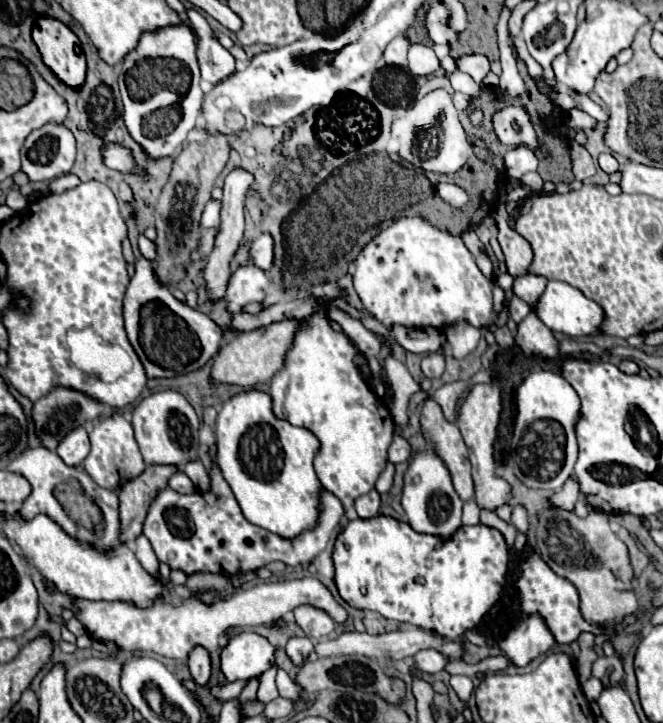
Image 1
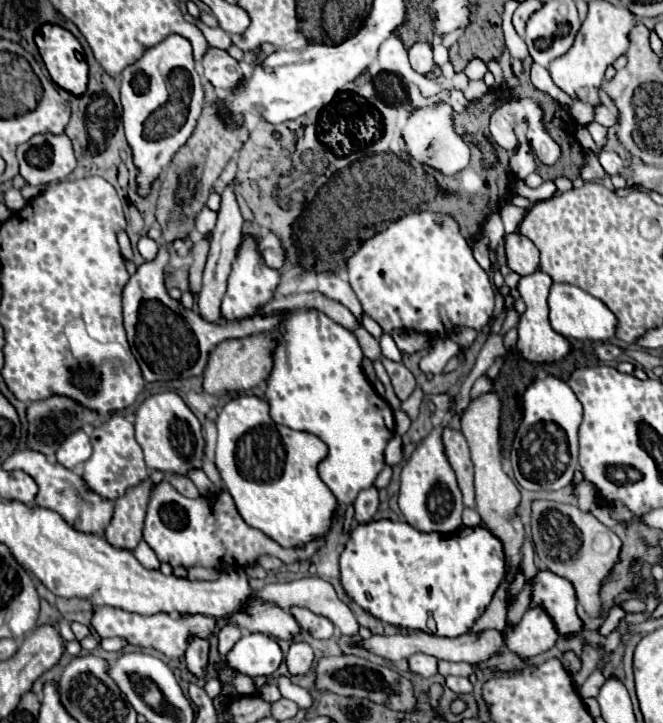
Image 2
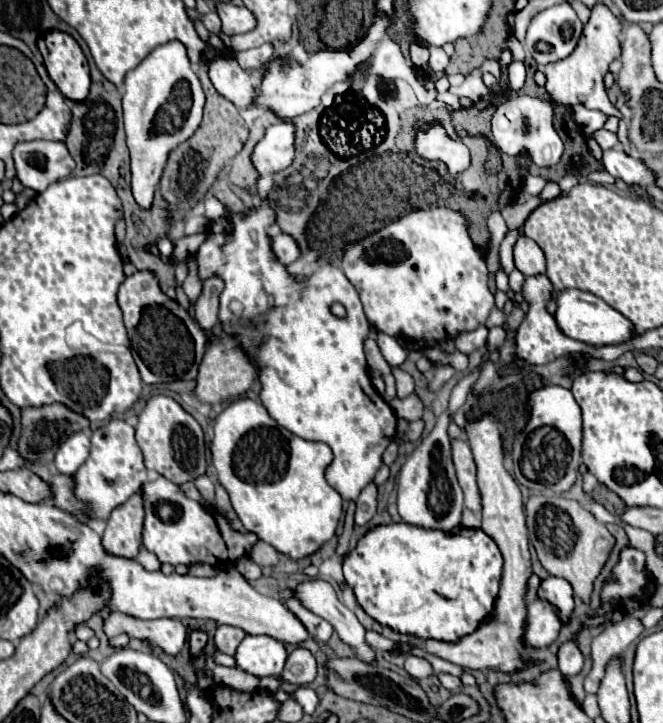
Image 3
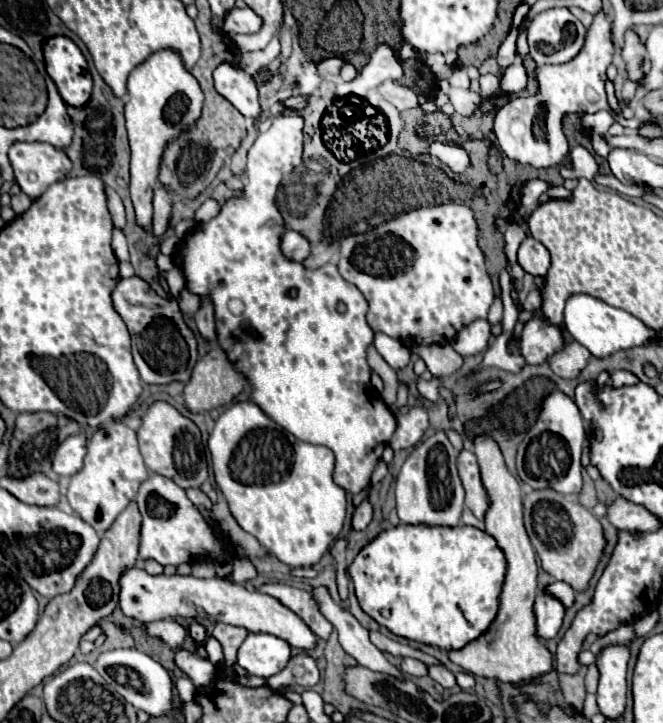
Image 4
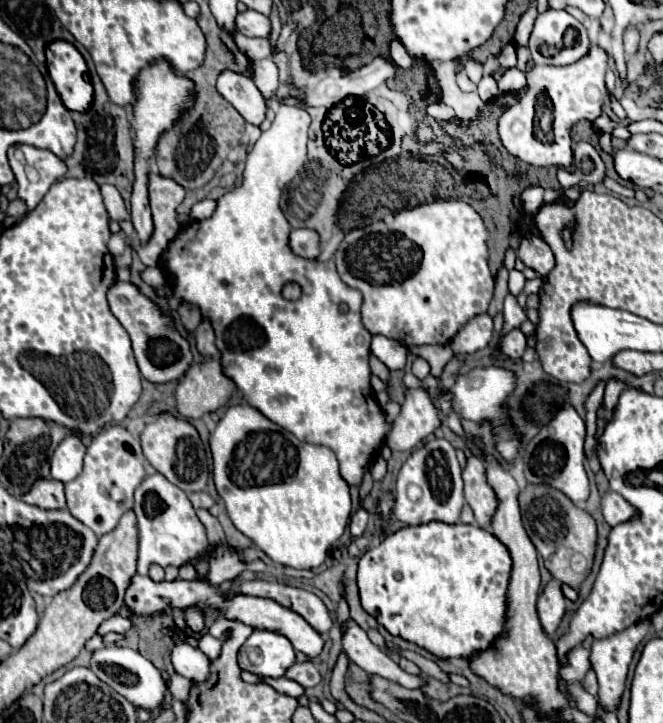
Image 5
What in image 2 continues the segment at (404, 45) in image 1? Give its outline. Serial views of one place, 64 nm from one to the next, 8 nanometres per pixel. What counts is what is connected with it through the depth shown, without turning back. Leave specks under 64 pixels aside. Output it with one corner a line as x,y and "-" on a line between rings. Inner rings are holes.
390,36
386,42
382,42
382,46
378,50
378,60
380,60
380,68
384,72
392,72
406,82
416,82
418,76
412,70
412,66
408,64
408,54
396,36

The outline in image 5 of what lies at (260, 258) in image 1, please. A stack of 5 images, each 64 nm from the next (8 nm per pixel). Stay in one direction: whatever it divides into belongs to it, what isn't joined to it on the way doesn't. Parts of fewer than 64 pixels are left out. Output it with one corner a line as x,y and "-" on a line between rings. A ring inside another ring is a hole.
310,228
292,230
290,232
290,248
294,254
302,258
318,258
320,256
320,236

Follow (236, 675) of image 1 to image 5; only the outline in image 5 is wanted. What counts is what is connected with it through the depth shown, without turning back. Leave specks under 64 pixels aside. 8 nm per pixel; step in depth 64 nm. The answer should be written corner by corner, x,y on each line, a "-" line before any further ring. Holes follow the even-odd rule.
254,630
238,652
238,664
252,674
280,678
296,664
296,652
286,636
270,630

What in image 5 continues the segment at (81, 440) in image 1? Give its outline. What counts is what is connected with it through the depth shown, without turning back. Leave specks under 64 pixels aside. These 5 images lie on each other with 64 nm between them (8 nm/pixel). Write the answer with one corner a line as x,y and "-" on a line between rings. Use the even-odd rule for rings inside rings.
68,434
52,454
52,460
50,460
52,478
64,484
74,480
82,472
84,454
86,454
86,448
80,442
80,438

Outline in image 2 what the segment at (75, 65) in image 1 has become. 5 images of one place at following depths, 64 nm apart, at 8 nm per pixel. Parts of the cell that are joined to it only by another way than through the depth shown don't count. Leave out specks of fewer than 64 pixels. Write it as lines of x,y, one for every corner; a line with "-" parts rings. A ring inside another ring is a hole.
44,24
36,34
36,46
52,80
72,96
82,96
88,88
88,64
80,42
68,30

